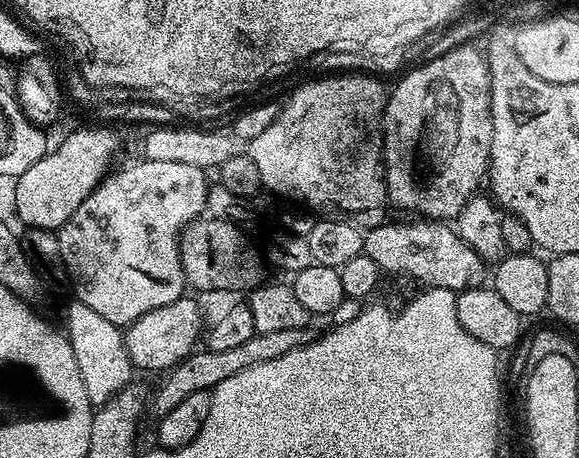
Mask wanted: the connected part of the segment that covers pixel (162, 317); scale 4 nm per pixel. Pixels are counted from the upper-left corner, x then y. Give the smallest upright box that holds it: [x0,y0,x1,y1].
[125,294,204,373]

